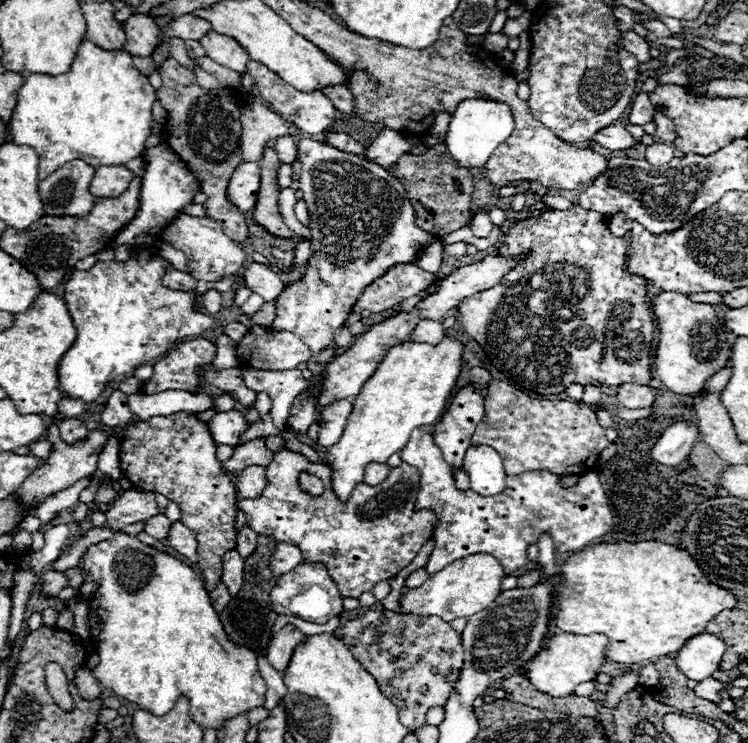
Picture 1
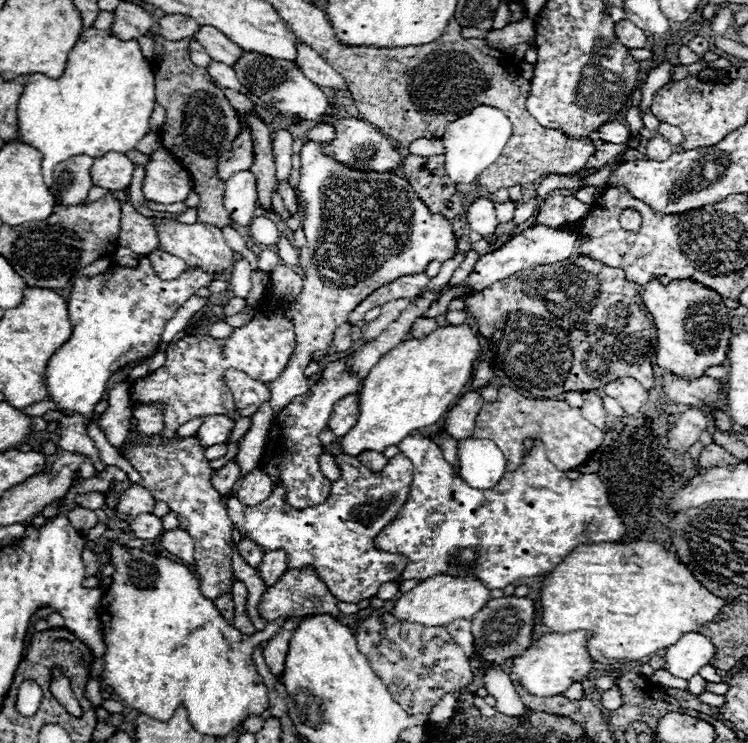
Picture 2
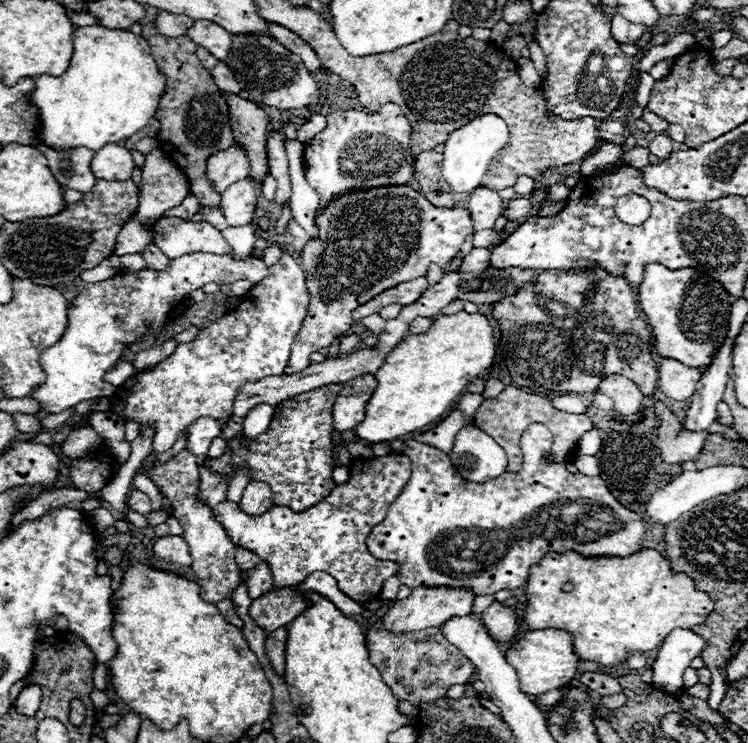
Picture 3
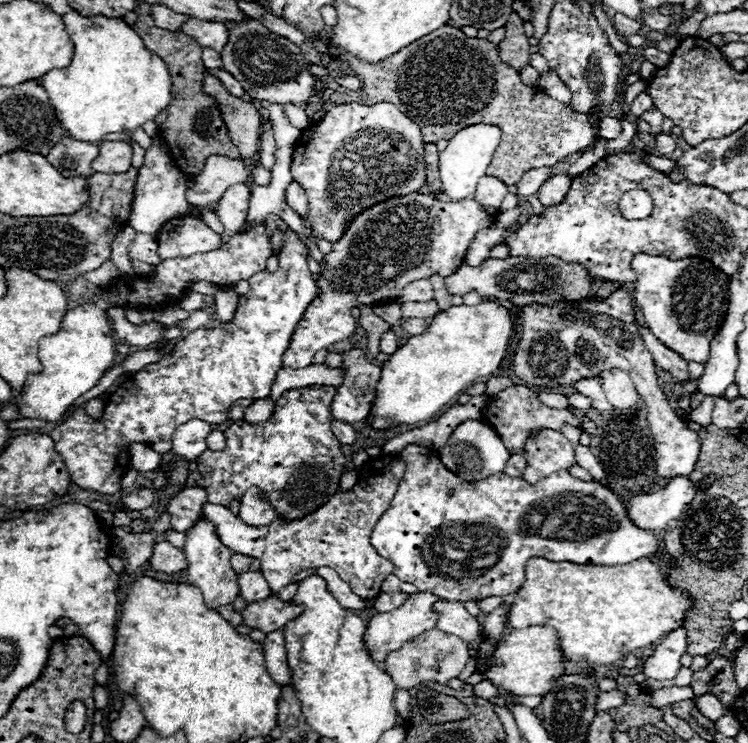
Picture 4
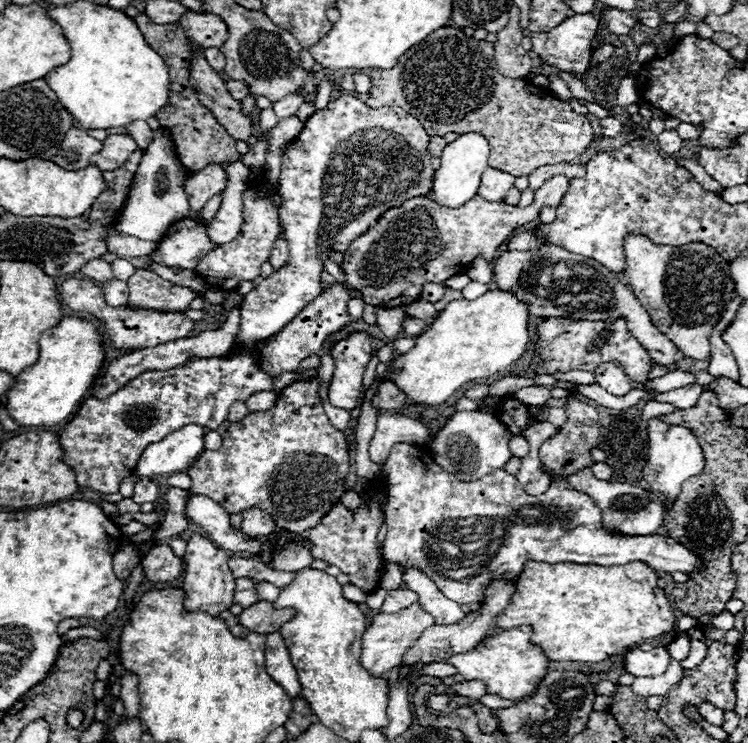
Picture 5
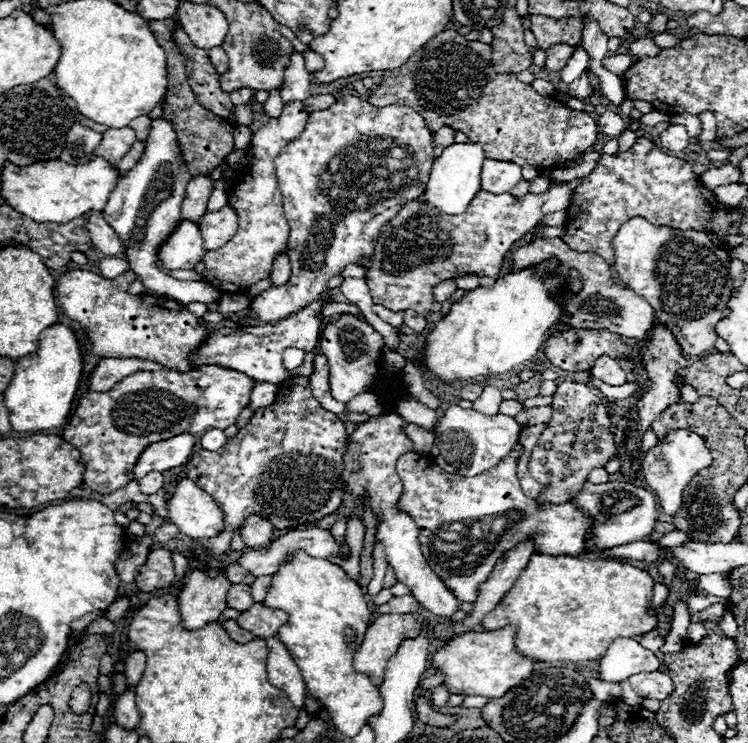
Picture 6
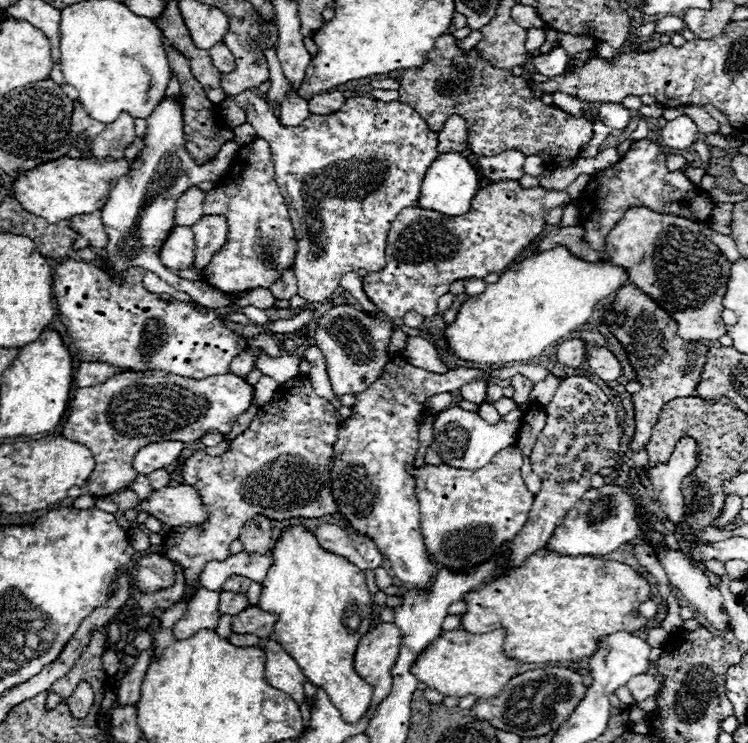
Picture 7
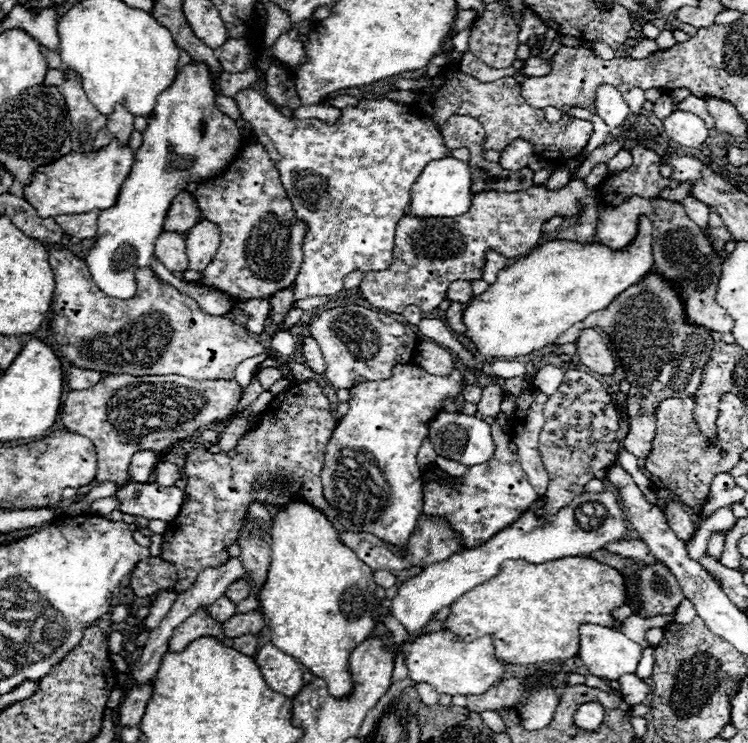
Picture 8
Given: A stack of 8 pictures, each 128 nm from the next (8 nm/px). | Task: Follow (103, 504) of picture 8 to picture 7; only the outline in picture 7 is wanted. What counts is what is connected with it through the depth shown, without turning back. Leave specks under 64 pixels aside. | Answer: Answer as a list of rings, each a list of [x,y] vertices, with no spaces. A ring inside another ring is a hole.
[[[124,490],[124,492],[118,492],[116,496],[112,496],[112,500],[118,504],[118,508],[124,512],[128,508],[138,508],[138,496],[132,492],[132,490]]]

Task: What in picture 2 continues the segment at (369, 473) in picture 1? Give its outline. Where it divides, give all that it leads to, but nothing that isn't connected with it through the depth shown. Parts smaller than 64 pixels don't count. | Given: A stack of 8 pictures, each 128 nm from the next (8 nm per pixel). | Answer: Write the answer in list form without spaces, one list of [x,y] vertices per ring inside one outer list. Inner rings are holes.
[[[364,452],[360,458],[358,458],[366,468],[370,468],[372,472],[382,472],[384,466],[388,464],[388,458],[384,458],[380,452]]]

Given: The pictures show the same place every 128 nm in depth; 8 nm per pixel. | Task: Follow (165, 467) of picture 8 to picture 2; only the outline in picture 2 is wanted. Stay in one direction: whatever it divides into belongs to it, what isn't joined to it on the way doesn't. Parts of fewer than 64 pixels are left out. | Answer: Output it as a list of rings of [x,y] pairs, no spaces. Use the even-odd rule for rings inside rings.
[[[132,484],[128,490],[124,490],[120,494],[120,500],[114,508],[114,516],[118,520],[126,520],[126,518],[136,518],[138,514],[146,514],[146,512],[152,512],[154,510],[154,496],[138,486],[138,484]]]

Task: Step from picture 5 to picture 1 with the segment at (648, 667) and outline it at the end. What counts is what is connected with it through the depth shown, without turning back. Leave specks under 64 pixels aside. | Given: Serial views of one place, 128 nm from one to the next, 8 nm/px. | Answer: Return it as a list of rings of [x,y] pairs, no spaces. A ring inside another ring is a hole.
[[[700,634],[694,636],[694,640],[688,640],[688,646],[684,646],[684,650],[678,652],[676,664],[686,678],[704,680],[720,668],[724,652],[724,640],[712,634]]]

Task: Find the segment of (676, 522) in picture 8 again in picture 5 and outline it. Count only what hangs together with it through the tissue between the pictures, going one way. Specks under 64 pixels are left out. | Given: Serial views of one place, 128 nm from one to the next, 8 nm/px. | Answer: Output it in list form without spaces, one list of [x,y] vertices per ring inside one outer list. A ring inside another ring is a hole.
[[[652,418],[648,422],[648,464],[642,476],[652,490],[662,492],[668,498],[676,498],[680,494],[682,482],[686,482],[690,476],[700,474],[702,468],[704,468],[702,448],[688,428],[666,424],[660,418]]]

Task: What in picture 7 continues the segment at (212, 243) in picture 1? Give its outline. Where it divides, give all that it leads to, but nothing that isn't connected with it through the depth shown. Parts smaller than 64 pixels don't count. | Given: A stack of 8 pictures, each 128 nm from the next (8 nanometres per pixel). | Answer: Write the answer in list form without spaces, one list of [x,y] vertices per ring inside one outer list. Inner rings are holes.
[[[172,228],[168,240],[160,248],[160,260],[166,268],[184,270],[194,266],[194,232],[192,228]]]

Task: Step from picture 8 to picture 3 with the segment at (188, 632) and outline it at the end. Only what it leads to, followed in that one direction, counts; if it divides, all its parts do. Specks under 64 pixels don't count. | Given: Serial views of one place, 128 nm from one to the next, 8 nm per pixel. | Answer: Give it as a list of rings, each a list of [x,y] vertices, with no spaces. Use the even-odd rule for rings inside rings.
[[[182,450],[180,454],[176,454],[172,460],[168,462],[156,462],[146,470],[146,476],[158,486],[158,490],[172,502],[172,510],[174,510],[174,518],[180,522],[182,530],[184,530],[184,540],[190,546],[190,556],[192,556],[192,572],[194,576],[202,582],[208,580],[212,582],[212,592],[208,590],[208,584],[202,582],[202,598],[206,602],[220,602],[224,598],[232,596],[232,590],[242,582],[240,580],[240,568],[234,562],[234,542],[230,540],[228,532],[224,530],[224,526],[214,518],[214,512],[208,504],[200,502],[196,498],[196,492],[200,488],[200,472],[198,472],[198,464],[196,464],[196,456],[192,456],[190,450]]]

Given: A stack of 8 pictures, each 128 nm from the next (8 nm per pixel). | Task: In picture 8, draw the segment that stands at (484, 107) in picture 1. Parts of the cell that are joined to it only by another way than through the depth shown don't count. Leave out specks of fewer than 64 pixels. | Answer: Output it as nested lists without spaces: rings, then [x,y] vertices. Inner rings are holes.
[[[446,156],[440,160],[432,160],[428,168],[420,174],[420,180],[412,186],[412,204],[408,206],[408,212],[414,216],[462,216],[470,210],[470,200],[472,200],[472,178],[470,178],[470,168],[466,162]]]

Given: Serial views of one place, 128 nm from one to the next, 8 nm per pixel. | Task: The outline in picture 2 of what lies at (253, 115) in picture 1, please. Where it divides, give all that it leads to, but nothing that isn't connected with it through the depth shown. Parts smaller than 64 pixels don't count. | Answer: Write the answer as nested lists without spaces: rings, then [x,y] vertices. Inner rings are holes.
[[[222,88],[222,92],[228,96],[232,108],[236,108],[236,112],[238,112],[240,116],[250,116],[250,114],[254,114],[254,102],[252,102],[246,94],[240,94],[238,90],[226,90],[226,88]],[[244,126],[238,140],[232,146],[232,150],[220,158],[218,172],[220,172],[222,180],[228,180],[228,176],[232,176],[234,172],[248,170],[252,166],[252,162],[254,162],[254,146],[252,144],[254,142],[252,142],[250,128]]]

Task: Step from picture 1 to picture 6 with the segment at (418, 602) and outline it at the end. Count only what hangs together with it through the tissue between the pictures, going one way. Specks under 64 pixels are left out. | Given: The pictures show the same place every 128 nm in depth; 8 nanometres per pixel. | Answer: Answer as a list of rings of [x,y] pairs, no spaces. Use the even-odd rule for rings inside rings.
[[[414,612],[414,614],[382,614],[378,616],[372,626],[366,630],[364,634],[364,642],[360,644],[358,652],[354,654],[354,668],[362,674],[366,674],[376,686],[382,684],[384,680],[384,674],[386,674],[386,662],[398,652],[400,644],[404,640],[410,640],[410,638],[416,638],[422,630],[422,622],[424,618]]]

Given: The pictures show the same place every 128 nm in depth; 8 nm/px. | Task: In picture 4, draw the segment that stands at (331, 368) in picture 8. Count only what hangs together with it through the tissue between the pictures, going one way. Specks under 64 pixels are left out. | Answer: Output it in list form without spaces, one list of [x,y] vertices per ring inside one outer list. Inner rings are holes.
[[[350,350],[344,352],[342,368],[346,370],[344,384],[338,386],[330,410],[336,420],[354,424],[368,416],[376,384],[380,382],[380,366],[370,366],[362,350]]]

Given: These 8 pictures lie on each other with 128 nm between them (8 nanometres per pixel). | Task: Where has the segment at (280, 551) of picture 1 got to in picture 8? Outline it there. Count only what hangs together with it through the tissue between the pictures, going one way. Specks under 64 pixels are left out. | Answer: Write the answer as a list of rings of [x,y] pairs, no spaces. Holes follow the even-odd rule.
[[[220,596],[212,606],[210,606],[210,616],[216,618],[218,622],[228,620],[232,614],[236,614],[236,604],[228,600],[226,596]]]

